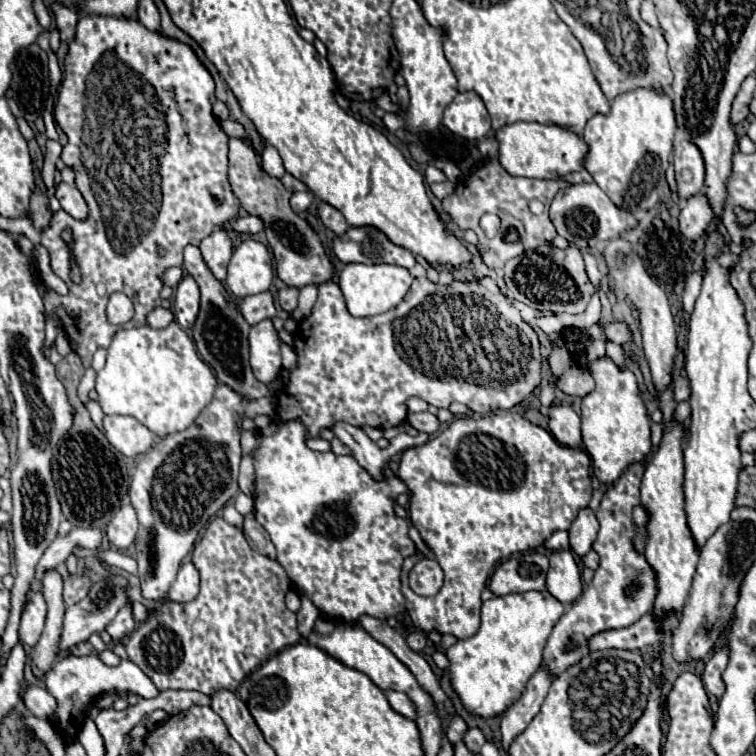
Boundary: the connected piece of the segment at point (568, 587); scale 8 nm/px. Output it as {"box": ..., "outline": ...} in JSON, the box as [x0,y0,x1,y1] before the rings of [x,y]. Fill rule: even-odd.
{"box":[547,551,581,605],"outline":[[[571,551],[549,553],[547,591],[565,605],[581,597],[581,573]]]}

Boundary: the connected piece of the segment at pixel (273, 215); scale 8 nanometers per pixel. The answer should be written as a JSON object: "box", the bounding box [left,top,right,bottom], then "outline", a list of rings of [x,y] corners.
{"box":[229,139,333,287],"outline":[[[231,139],[229,141],[229,183],[239,199],[241,207],[249,213],[255,215],[263,221],[265,225],[265,237],[273,249],[275,255],[275,265],[277,265],[277,277],[291,287],[305,287],[311,283],[323,283],[333,277],[333,265],[329,263],[323,245],[317,237],[317,233],[309,227],[305,219],[293,213],[289,207],[291,191],[283,187],[283,183],[277,177],[271,177],[269,173],[263,171],[259,165],[257,153],[251,149],[241,139]]]}

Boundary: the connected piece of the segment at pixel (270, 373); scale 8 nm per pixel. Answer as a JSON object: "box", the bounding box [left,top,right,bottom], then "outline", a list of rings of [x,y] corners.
{"box":[249,319,281,383],"outline":[[[269,319],[251,327],[249,347],[255,377],[261,383],[273,381],[281,373],[281,351],[279,351],[279,335]]]}

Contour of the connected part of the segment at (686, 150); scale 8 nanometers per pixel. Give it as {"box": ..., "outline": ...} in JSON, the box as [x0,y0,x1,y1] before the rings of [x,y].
{"box":[673,141,705,199],"outline":[[[677,141],[673,147],[673,165],[677,177],[677,191],[681,199],[687,199],[703,189],[705,161],[701,151],[691,141]]]}

